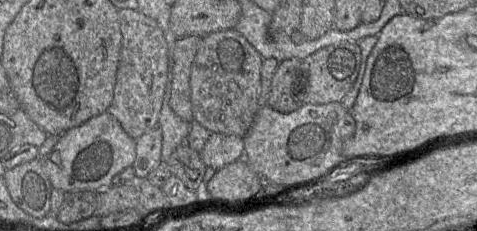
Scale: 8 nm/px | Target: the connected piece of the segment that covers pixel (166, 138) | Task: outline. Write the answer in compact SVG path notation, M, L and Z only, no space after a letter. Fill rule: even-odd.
M168 86L159 114L158 127L162 131L161 160L166 161L175 148L187 138L190 122L178 117L168 103Z

